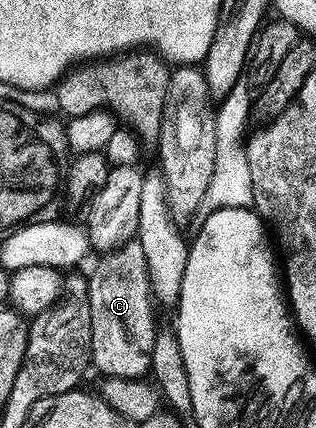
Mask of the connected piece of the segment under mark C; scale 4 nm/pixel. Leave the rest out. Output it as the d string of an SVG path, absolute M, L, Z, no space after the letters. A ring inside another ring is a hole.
M132 241L100 254L98 258L99 264L87 279L92 318L91 363L94 370L100 371L100 376L142 380L151 370L151 350L157 332L145 249Z

